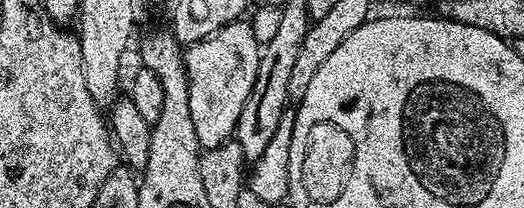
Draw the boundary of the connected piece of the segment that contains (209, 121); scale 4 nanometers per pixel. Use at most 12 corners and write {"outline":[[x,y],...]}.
{"outline":[[231,21],[187,46],[201,150],[233,140],[261,48]]}

